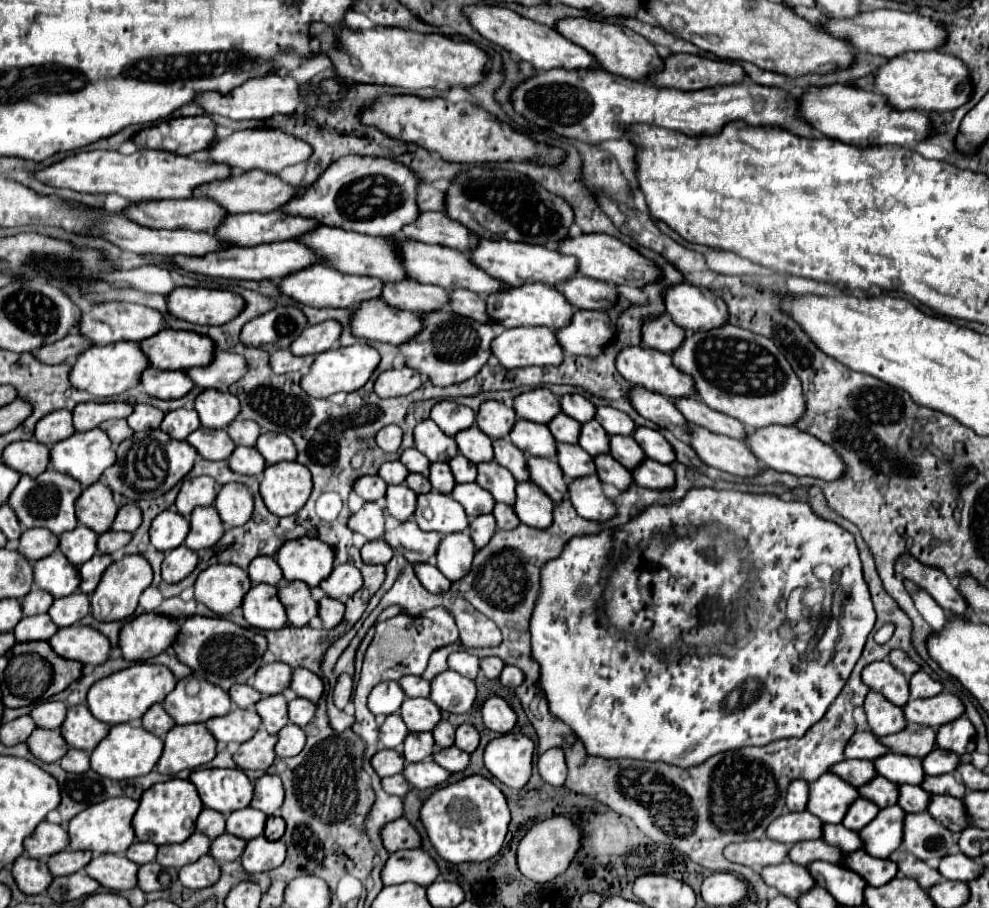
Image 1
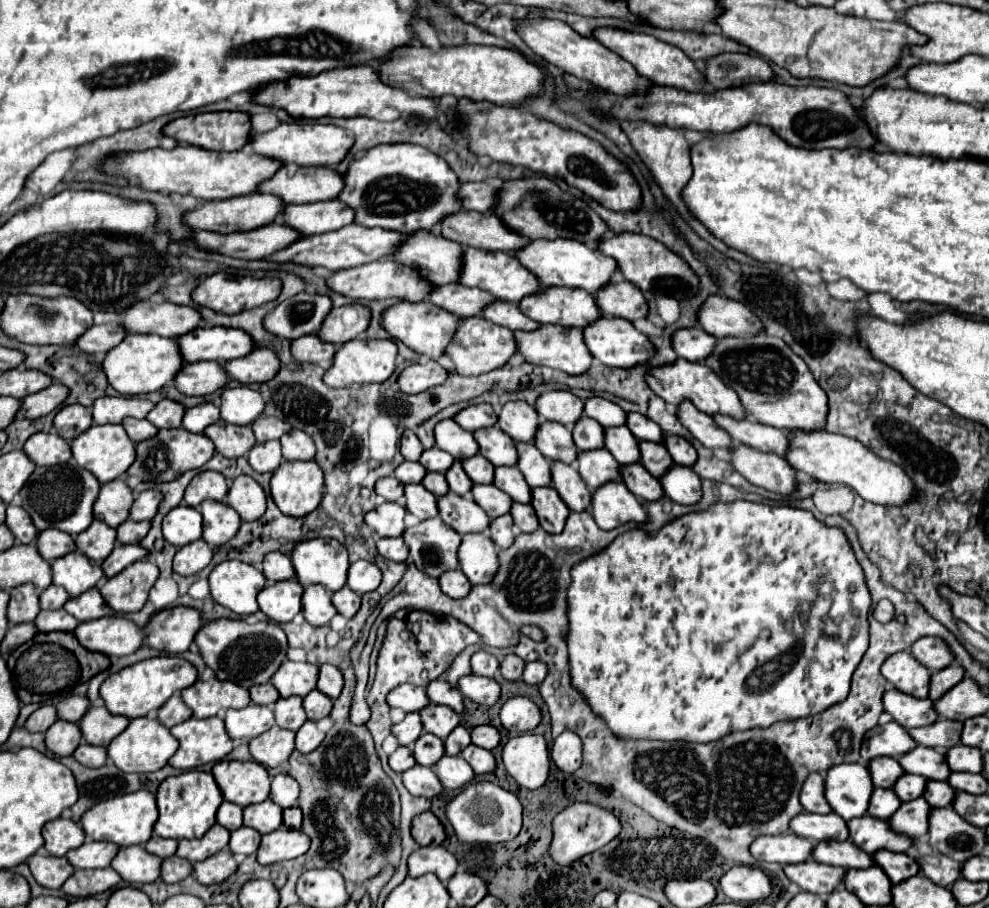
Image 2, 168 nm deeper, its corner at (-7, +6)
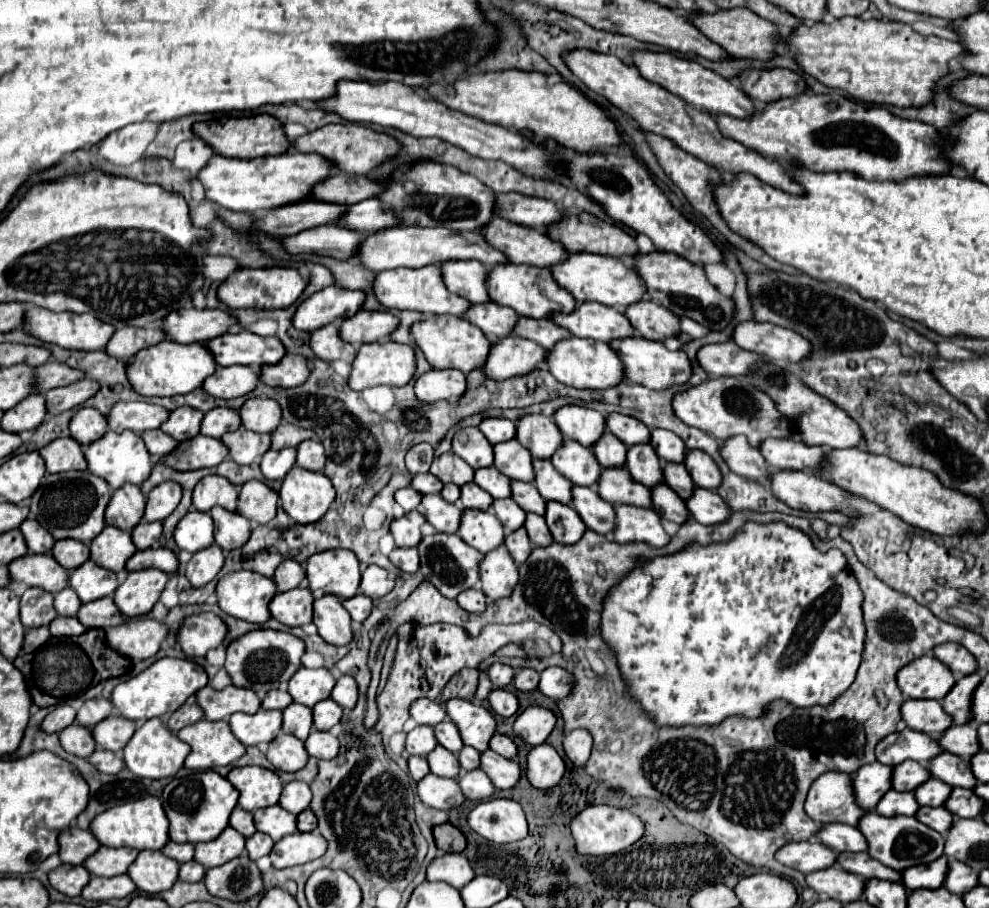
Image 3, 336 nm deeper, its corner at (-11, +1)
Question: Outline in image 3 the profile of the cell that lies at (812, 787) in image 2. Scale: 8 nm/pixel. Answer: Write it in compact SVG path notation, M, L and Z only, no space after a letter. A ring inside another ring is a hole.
M829 771L813 781L805 811L815 823L847 823L859 825L859 819L865 815L855 801L855 791L849 773Z

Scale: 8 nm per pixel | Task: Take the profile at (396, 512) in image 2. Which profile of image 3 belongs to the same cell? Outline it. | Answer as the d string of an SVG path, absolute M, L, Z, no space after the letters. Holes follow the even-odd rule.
M419 511L405 513L401 519L395 519L391 523L391 533L395 537L397 547L417 547L421 543L421 525L425 523L425 517Z

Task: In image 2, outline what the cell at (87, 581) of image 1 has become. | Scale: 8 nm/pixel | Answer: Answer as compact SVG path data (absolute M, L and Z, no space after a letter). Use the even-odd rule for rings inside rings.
M117 544L113 548L113 552L101 562L101 568L103 568L103 574L107 578L119 574L125 566L133 564L135 560L141 560L145 556L145 550L139 546L139 544L129 544L129 546L123 546L123 544Z

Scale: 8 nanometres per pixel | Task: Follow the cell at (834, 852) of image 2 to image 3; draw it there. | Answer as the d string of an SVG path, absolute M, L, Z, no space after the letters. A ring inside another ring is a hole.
M841 853L837 859L837 865L841 865L845 871L861 875L865 879L881 879L881 881L901 883L901 873L871 859L869 853Z

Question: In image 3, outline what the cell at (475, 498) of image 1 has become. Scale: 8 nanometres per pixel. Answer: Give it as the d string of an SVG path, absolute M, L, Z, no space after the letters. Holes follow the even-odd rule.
M495 499L493 511L505 527L505 533L513 533L525 525L527 513L513 499Z

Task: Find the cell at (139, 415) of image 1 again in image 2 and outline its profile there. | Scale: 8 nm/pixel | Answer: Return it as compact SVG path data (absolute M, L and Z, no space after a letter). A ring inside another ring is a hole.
M163 398L159 404L155 404L155 408L147 414L147 420L151 424L155 424L157 428L177 428L181 426L181 416L183 416L185 408L169 398Z

